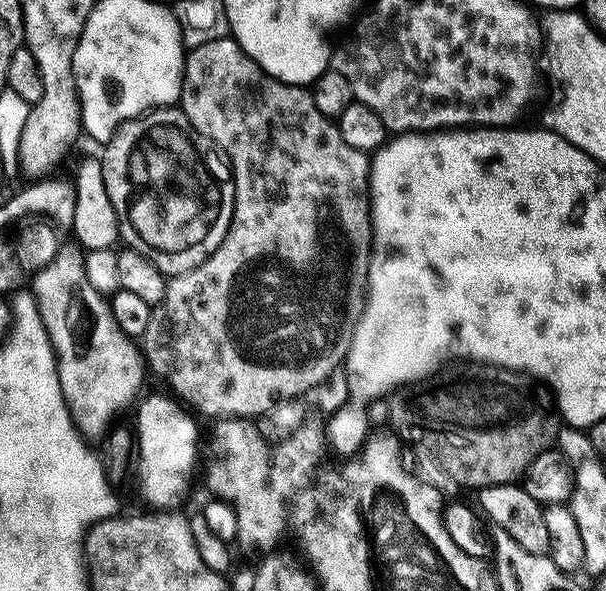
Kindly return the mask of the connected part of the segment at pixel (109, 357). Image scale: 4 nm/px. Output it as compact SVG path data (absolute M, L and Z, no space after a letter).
M60 248L56 257L35 274L33 292L45 331L55 348L59 382L65 403L84 438L99 436L118 409L130 403L143 383L145 362L140 346L117 327L108 298L88 284L83 267L84 250Z

